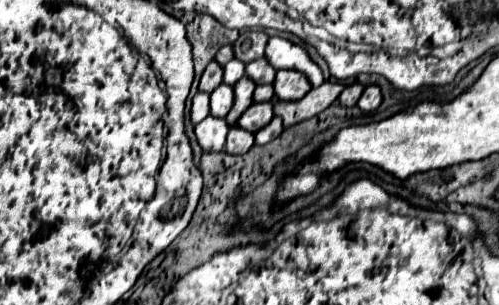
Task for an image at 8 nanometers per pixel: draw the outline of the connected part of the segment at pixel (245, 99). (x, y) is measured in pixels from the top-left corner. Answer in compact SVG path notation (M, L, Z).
M242 77L236 85L234 85L234 107L230 109L230 113L226 115L226 123L230 127L236 127L240 115L252 105L252 93L254 93L254 81Z

